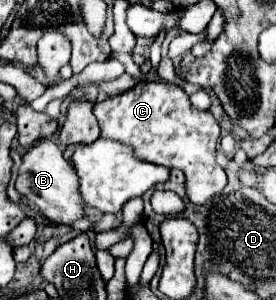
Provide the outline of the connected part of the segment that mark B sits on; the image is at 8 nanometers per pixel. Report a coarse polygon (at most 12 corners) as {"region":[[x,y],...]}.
{"region":[[60,145],[22,155],[16,191],[54,225],[84,217]]}

